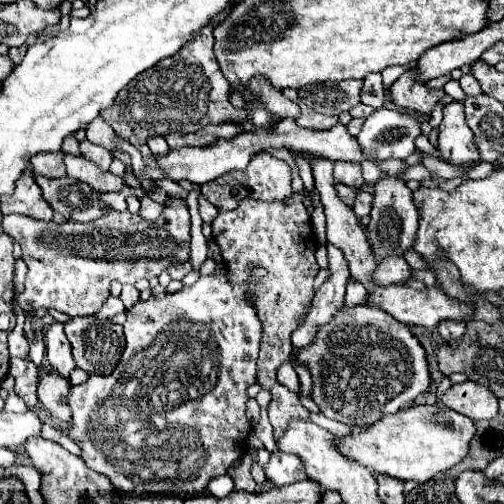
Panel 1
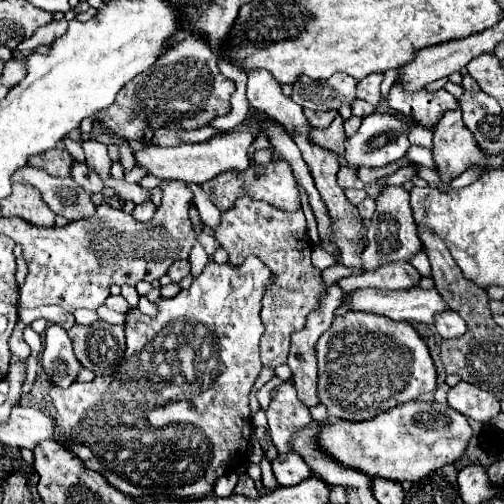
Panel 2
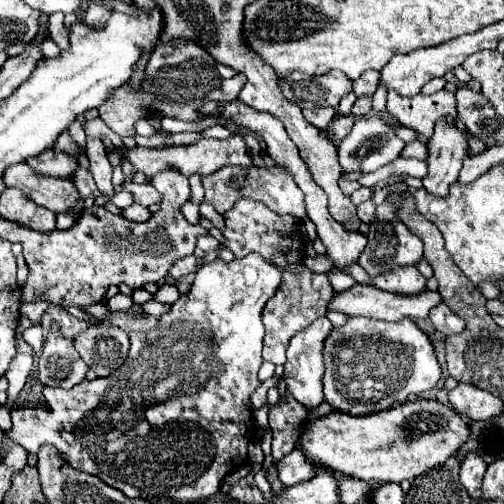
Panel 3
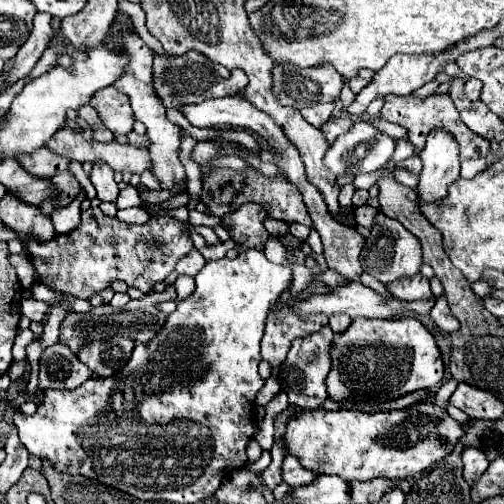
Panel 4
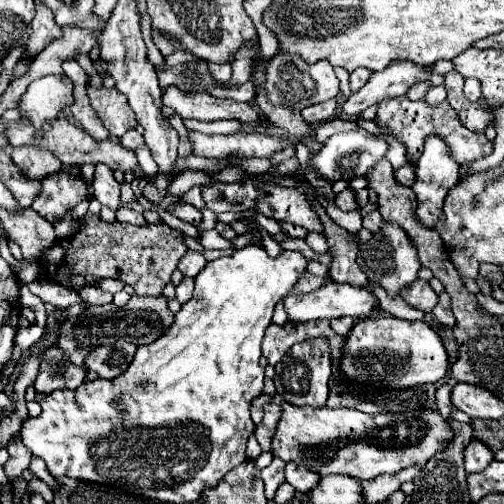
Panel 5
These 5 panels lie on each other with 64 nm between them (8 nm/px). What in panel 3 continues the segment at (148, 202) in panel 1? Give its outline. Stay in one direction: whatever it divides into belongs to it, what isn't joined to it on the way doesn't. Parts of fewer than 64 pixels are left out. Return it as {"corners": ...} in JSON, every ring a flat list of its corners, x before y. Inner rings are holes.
{"corners":[[132,204,132,206,128,206,124,212,124,218,128,218,128,220,132,220,132,222,146,222,148,218,150,218,150,208,148,206,140,206,140,204]]}

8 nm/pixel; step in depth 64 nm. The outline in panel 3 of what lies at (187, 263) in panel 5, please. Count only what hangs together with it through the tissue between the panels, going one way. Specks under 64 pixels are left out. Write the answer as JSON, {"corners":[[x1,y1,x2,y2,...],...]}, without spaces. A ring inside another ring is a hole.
{"corners":[[186,256,186,258,180,258,176,264,172,264,170,276,172,276,174,280,178,280,178,278,194,272,194,268,196,268,196,258,194,258,194,256]]}

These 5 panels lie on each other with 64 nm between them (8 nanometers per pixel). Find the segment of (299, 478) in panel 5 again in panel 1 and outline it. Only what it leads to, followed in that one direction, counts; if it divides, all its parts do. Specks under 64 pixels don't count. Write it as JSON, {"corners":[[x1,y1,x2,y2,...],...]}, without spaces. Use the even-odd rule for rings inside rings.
{"corners":[[284,452,270,454,270,460,264,466,264,472,266,472,266,480,274,486,286,486,308,478,304,472,304,466,300,464,300,458]]}

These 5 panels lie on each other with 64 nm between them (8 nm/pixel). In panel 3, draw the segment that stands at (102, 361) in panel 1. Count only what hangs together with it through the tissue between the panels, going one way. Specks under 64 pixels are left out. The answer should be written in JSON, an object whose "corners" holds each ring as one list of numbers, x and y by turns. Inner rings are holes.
{"corners":[[92,324,74,340,80,358,96,372,96,376,110,376,128,356,128,334,112,324]]}

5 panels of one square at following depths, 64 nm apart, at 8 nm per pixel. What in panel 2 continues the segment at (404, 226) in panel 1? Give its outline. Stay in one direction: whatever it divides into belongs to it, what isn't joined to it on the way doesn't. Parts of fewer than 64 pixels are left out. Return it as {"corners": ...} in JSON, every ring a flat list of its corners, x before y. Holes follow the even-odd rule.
{"corners":[[382,186,382,192,376,198,376,212,366,230,366,250,362,252,364,270,376,270,378,266,396,260,410,260,420,248,422,242,416,232,408,190,404,186]]}

